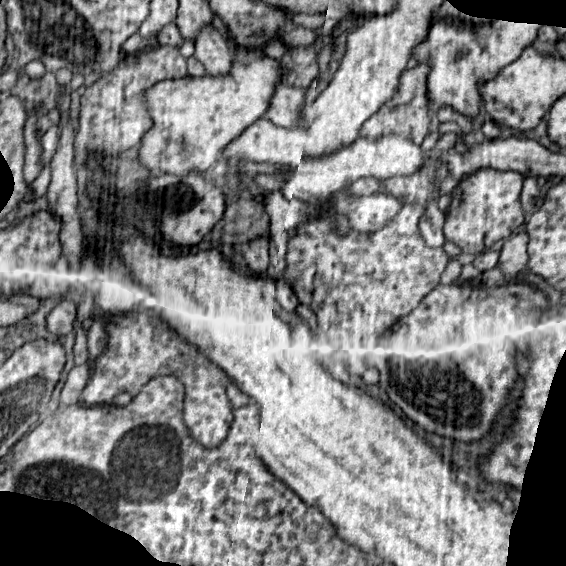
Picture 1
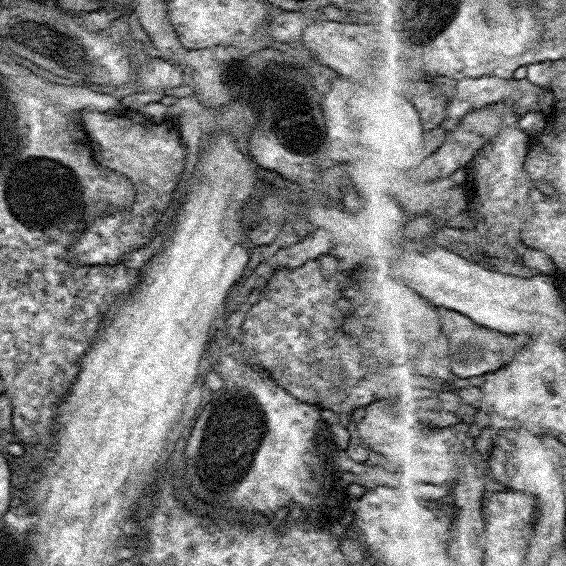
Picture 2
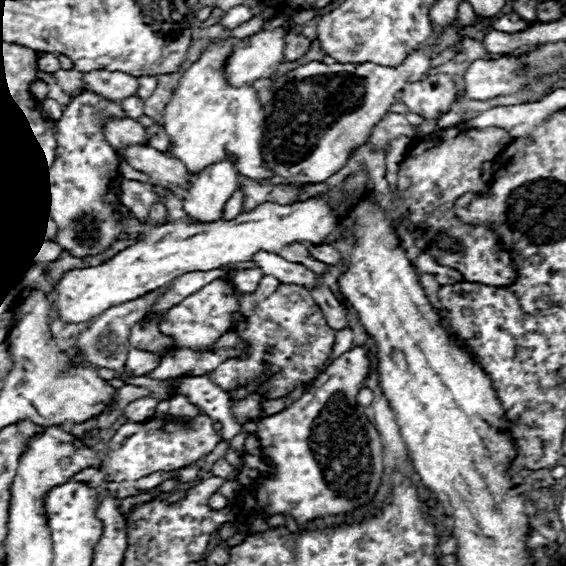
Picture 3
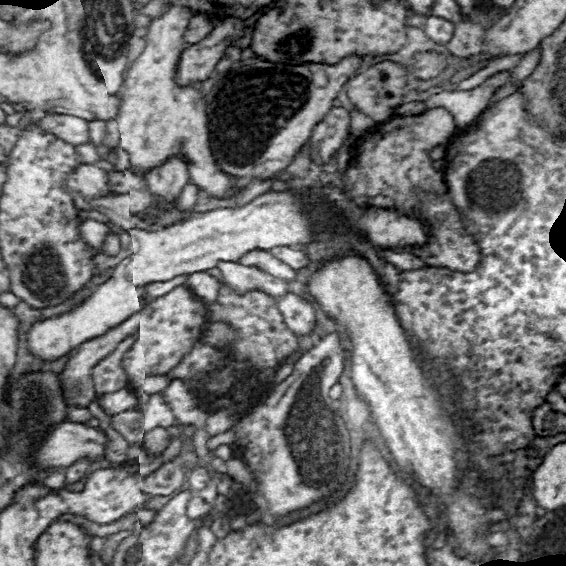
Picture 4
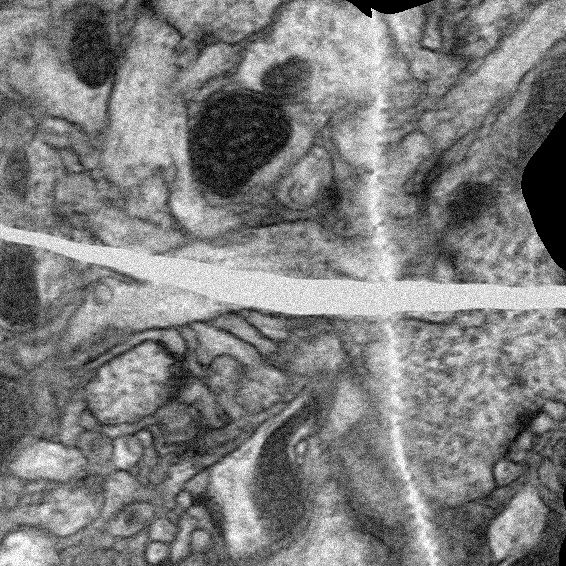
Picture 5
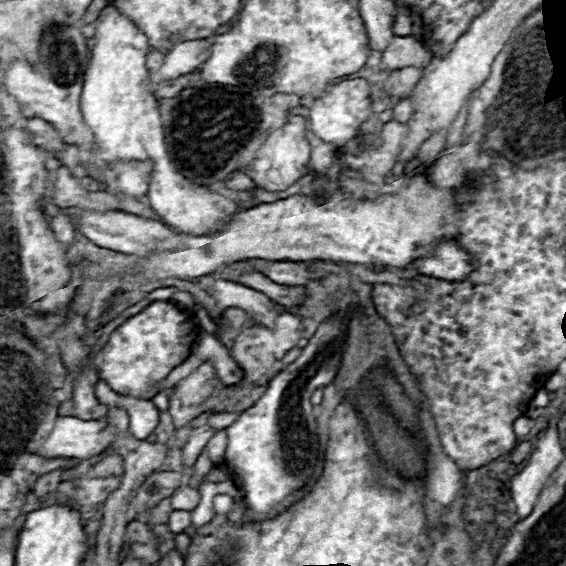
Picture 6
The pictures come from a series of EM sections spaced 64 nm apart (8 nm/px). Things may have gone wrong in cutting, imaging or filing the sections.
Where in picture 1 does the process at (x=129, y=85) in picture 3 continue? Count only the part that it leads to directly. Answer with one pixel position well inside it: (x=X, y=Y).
(x=164, y=6)

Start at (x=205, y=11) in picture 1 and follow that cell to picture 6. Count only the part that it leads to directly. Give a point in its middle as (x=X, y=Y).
(x=68, y=192)

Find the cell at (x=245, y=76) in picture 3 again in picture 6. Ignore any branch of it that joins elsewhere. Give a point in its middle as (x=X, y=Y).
(x=188, y=57)

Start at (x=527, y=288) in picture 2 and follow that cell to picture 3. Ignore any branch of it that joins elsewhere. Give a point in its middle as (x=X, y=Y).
(x=176, y=249)

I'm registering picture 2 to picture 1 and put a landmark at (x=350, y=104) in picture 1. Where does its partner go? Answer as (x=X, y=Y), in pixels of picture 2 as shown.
(x=472, y=294)

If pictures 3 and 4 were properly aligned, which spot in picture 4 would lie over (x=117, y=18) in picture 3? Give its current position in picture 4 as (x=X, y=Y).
(x=56, y=60)

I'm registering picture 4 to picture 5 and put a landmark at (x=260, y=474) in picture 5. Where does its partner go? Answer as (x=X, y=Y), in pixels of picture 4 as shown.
(x=297, y=421)

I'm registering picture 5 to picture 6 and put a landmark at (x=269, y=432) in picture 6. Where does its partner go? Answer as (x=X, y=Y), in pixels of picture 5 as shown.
(x=251, y=474)

